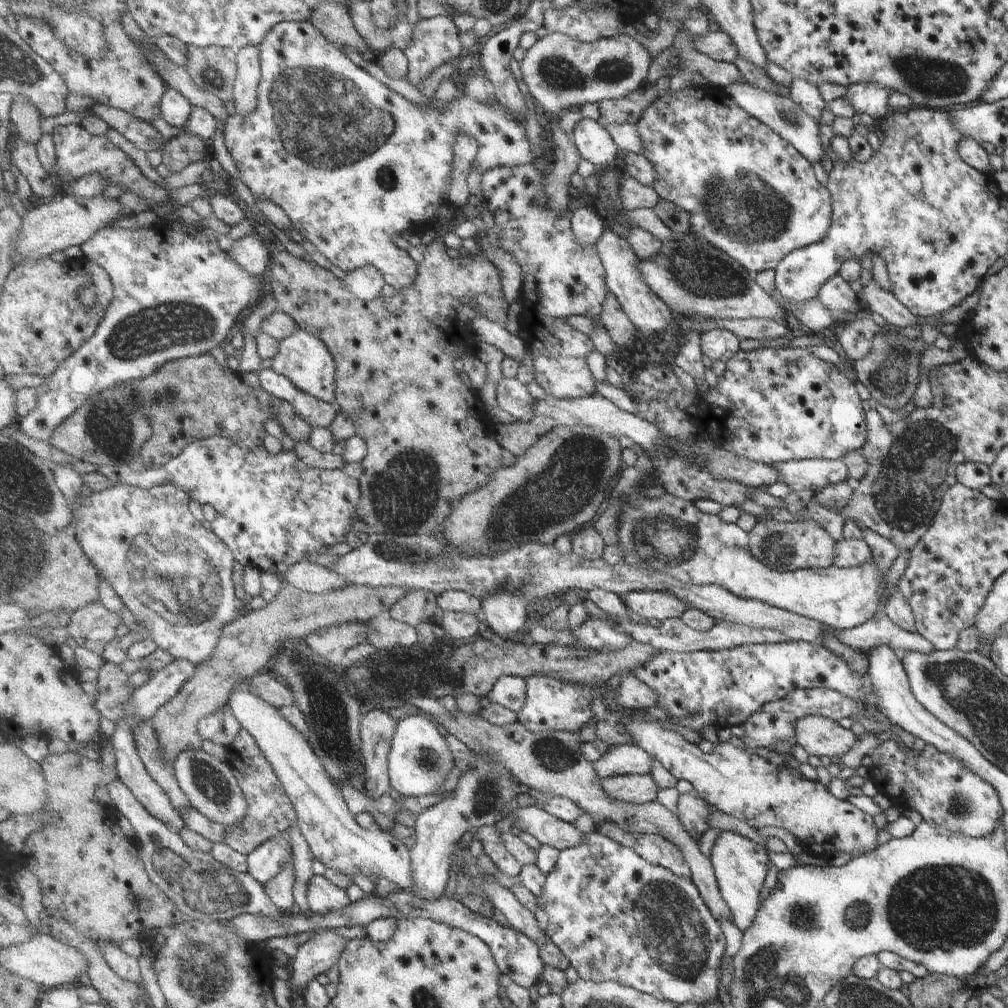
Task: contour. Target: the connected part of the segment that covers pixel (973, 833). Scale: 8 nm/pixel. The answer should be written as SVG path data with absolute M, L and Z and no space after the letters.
M887 740L869 755L871 765L867 772L877 793L886 796L893 805L914 808L929 826L973 838L987 837L997 828L1002 808L995 790L949 754L925 745L919 756L906 756L896 743Z

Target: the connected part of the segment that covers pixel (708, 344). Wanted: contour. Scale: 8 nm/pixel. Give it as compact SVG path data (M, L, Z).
M713 329L702 334L701 350L711 362L729 360L739 350L739 339L725 329Z

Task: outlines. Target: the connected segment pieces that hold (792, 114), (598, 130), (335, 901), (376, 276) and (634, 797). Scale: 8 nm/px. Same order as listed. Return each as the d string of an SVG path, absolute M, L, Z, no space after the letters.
M745 83L729 84L729 86L725 86L722 90L747 114L753 115L759 122L765 123L769 130L773 130L779 138L789 142L811 166L814 163L820 162L823 151L819 141L819 130L817 130L818 122L815 122L813 118L809 118L797 104L793 104L791 100L781 95L763 92L763 90L753 88L753 86Z
M583 118L575 124L572 134L582 158L599 168L613 166L620 149L600 121Z
M314 875L311 878L307 898L312 912L321 916L329 912L341 912L352 902L345 889L335 886L323 875Z
M367 264L363 268L349 271L343 278L349 286L349 290L357 296L357 298L371 301L381 297L381 290L385 286L386 280L381 270L377 270L375 266Z
M633 774L602 778L603 790L613 798L629 804L647 804L657 800L657 784L651 774Z

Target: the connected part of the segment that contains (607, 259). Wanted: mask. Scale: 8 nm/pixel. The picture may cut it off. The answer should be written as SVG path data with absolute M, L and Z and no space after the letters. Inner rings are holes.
M607 228L596 246L603 266L606 267L607 286L619 299L623 310L630 316L633 324L639 330L643 330L643 334L647 338L655 338L663 330L674 327L676 323L674 313L667 306L667 303L663 302L663 298L659 294L655 294L651 290L651 286L643 280L643 272L639 270L639 264L641 264L642 259L639 258L630 242L626 238L623 238L622 235L618 235L615 231Z

